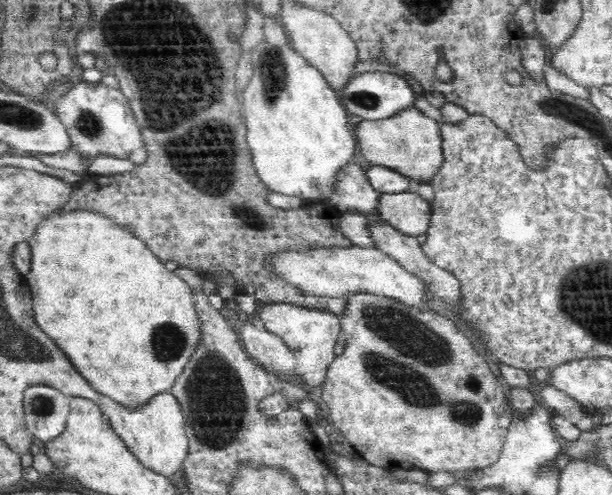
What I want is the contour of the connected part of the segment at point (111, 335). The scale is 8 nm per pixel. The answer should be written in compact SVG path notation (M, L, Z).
M57 209L40 222L35 234L28 240L28 245L32 251L31 269L30 273L25 276L25 281L31 294L35 321L39 324L39 328L61 348L81 378L101 396L114 401L116 405L120 405L120 408L124 409L144 408L150 400L160 395L160 392L170 390L187 366L202 336L200 319L195 311L194 296L186 282L180 279L175 272L169 272L165 264L146 244L129 230L97 212L84 210L67 212Z

